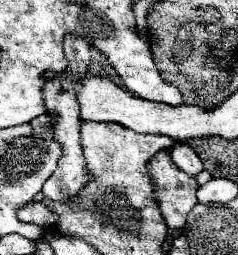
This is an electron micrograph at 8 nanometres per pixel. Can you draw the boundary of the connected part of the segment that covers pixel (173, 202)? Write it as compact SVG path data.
M168 150L158 152L150 160L148 170L150 170L150 176L154 178L156 200L160 204L160 210L166 218L168 228L172 230L182 228L194 204L198 204L196 178L178 170Z

